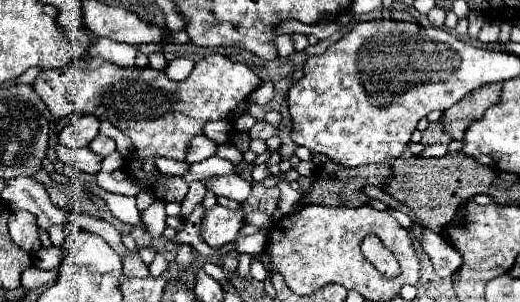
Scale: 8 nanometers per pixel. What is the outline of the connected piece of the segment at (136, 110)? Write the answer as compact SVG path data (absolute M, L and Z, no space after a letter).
M219 53L205 55L185 81L169 81L163 71L151 67L117 67L101 57L93 57L87 67L81 61L71 61L61 69L43 71L33 87L45 101L55 119L71 113L85 113L109 119L133 143L123 171L145 189L157 191L165 183L163 201L183 203L188 183L177 175L163 175L157 169L157 157L185 161L191 139L203 135L203 127L211 121L229 121L237 105L259 85L259 77L245 65L229 61Z

